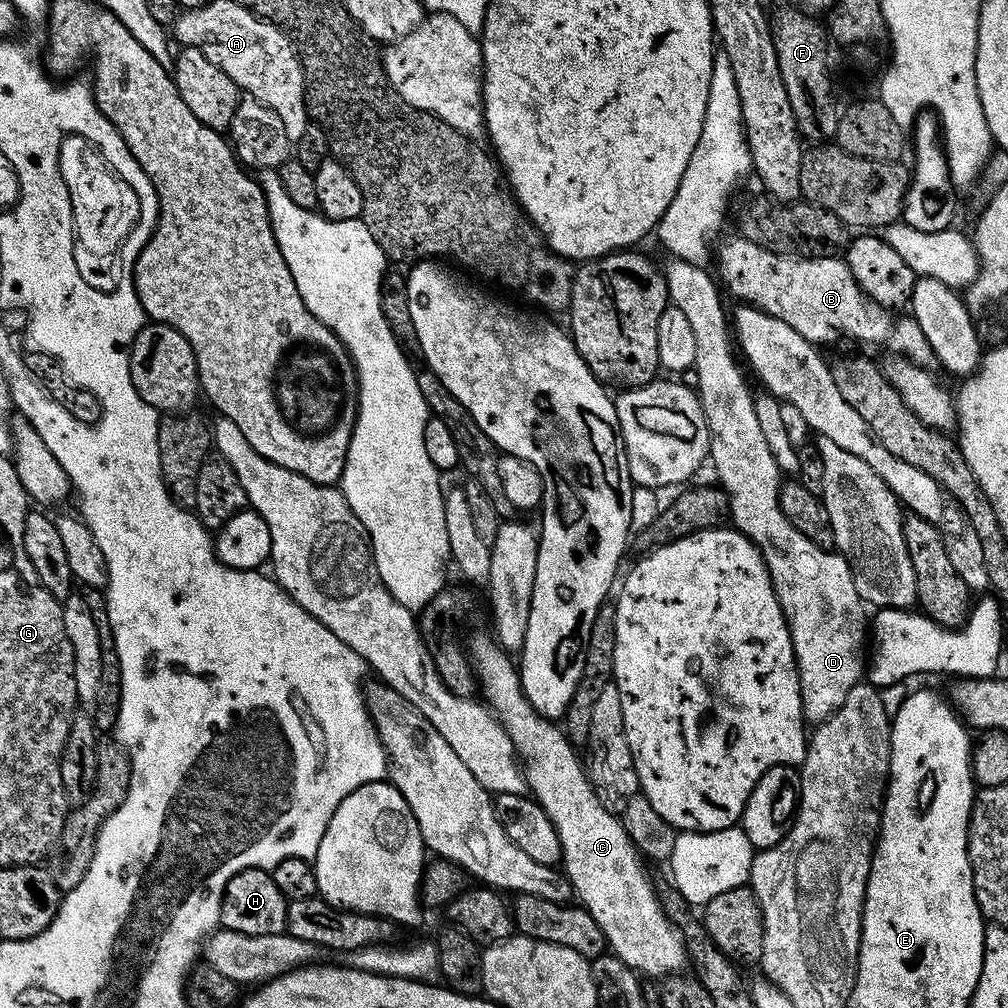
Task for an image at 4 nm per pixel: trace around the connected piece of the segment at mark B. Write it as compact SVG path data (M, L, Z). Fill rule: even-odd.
M743 236L726 241L718 250L719 279L743 303L771 314L794 327L817 346L842 334L864 342L887 341L894 327L887 311L872 303L841 257L814 259L785 256Z

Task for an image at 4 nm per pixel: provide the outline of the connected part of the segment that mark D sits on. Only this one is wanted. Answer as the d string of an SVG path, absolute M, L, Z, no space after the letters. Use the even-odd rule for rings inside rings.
M669 259L667 268L663 269L668 283L668 299L671 307L682 310L686 314L690 327L694 329L694 342L698 342L696 363L698 393L701 408L704 411L706 422L711 436L710 464L716 467L716 476L719 487L728 493L728 510L731 527L742 533L746 539L756 545L758 551L768 567L768 576L776 591L778 602L782 606L782 614L788 623L790 638L796 655L798 678L800 679L800 693L802 694L802 710L805 721L821 722L830 718L834 710L846 702L846 694L854 690L854 686L861 683L866 672L866 620L864 624L865 601L860 599L858 590L854 586L852 569L847 559L839 551L819 548L806 534L802 534L782 514L780 509L780 486L782 473L778 462L770 452L769 443L758 424L755 413L754 392L748 389L748 380L744 377L745 369L734 351L734 340L730 335L730 320L724 317L724 308L720 305L720 292L717 281L704 273L703 267L688 264L684 260Z

